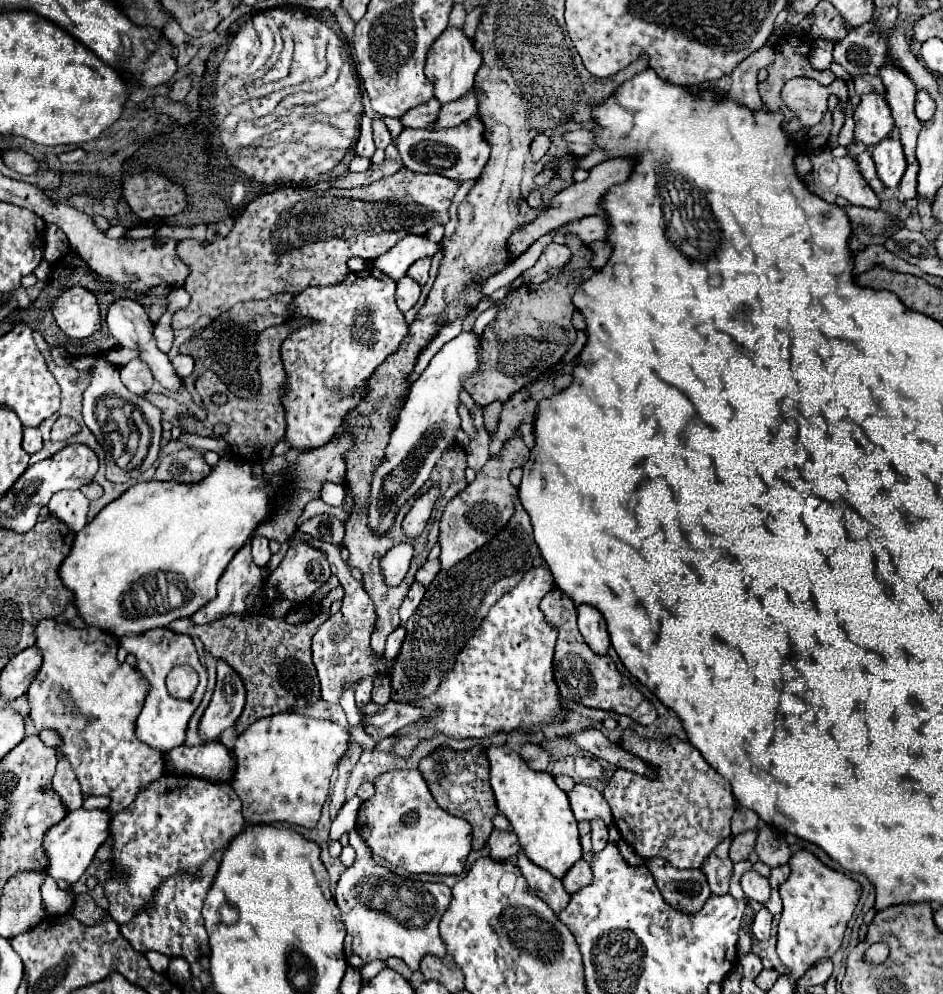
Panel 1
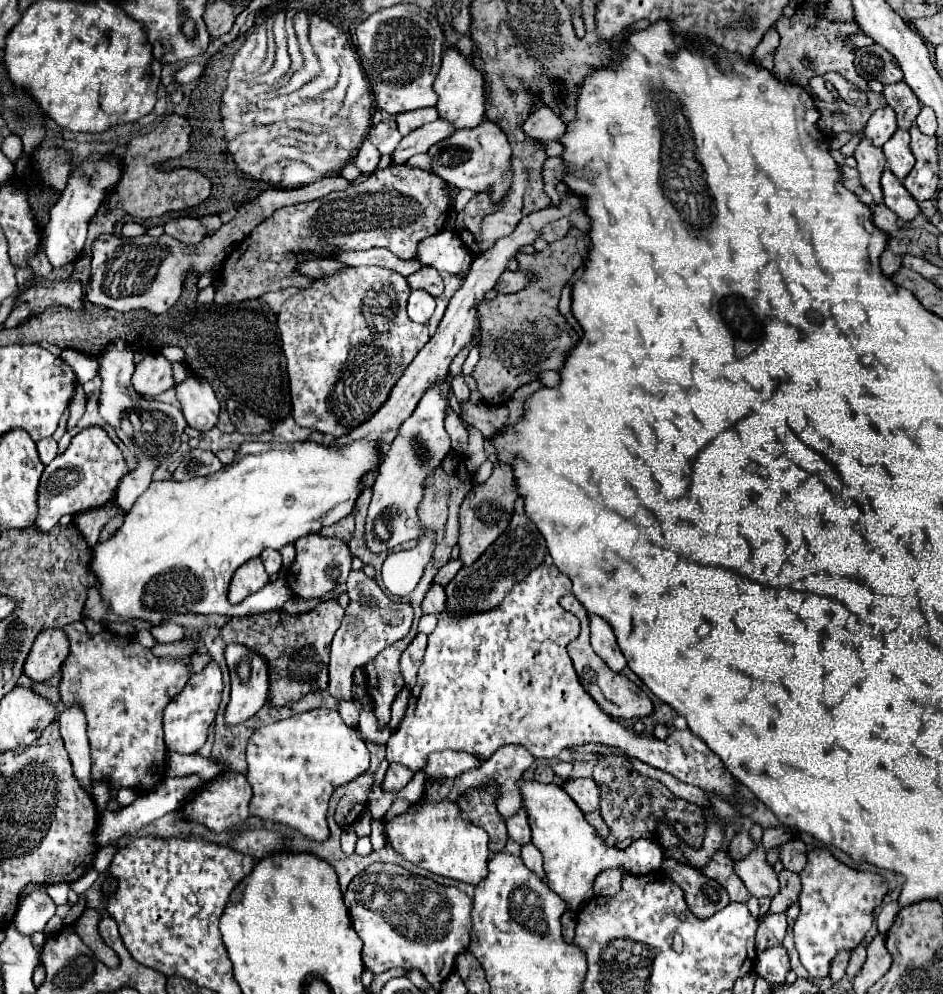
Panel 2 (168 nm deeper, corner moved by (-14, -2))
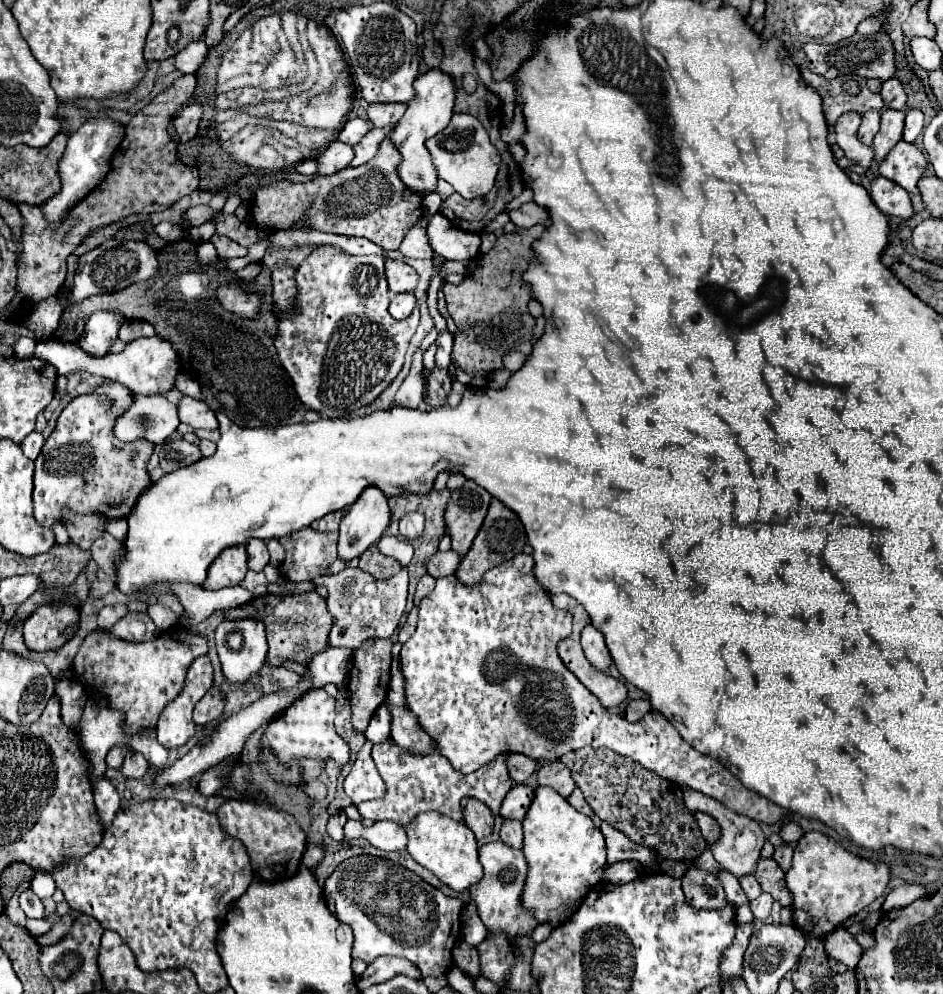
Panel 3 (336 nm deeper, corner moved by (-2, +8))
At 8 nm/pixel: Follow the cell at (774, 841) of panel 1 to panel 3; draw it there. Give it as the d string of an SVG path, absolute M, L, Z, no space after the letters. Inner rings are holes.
M788 844L778 846L778 848L774 850L774 856L772 856L772 858L778 862L778 866L780 866L784 872L788 872L788 870L790 870L790 862L792 862L792 846L788 846Z

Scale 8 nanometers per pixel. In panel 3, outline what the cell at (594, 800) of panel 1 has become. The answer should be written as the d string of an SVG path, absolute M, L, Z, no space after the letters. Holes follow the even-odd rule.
M558 760L552 762L552 764L540 766L538 772L536 772L536 782L538 782L538 786L554 788L564 798L568 798L570 792L576 788L576 784L574 784L574 780L570 776L570 770Z

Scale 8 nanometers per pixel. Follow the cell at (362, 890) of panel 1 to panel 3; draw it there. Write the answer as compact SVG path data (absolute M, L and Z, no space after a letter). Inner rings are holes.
M356 856L340 864L324 884L324 898L330 912L346 922L354 932L352 958L362 958L372 964L378 956L402 956L420 968L422 976L440 976L452 966L452 948L460 938L460 912L462 902L458 898L448 898L434 886L426 884L420 876L406 870L398 862L382 860L376 856Z

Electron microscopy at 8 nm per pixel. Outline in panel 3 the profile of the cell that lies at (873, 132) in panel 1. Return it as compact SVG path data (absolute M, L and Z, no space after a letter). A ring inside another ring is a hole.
M866 112L862 116L862 124L858 130L860 142L864 142L866 146L872 146L872 140L874 140L878 128L880 128L880 114L878 112Z

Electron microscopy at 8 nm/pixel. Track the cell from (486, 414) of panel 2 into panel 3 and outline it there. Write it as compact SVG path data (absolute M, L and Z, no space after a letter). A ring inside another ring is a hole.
M434 366L428 374L428 396L426 396L426 404L430 408L438 408L444 404L448 392L450 392L450 386L452 386L452 378L450 378L450 372L448 368L440 368L440 366Z

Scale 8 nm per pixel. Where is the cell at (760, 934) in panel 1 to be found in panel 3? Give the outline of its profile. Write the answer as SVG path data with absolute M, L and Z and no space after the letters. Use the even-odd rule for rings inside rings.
M760 894L756 900L750 902L750 910L752 910L754 918L758 918L758 920L766 920L770 916L770 908L772 908L770 894Z

